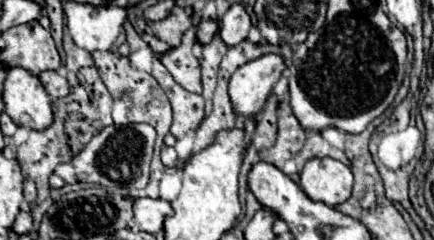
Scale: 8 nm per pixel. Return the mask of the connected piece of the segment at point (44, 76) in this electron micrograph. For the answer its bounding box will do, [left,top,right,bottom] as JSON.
[38,72,70,98]

